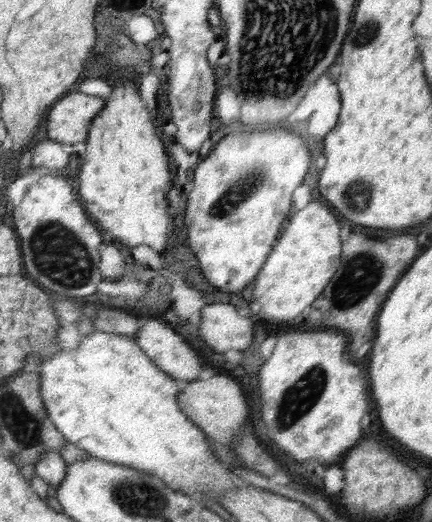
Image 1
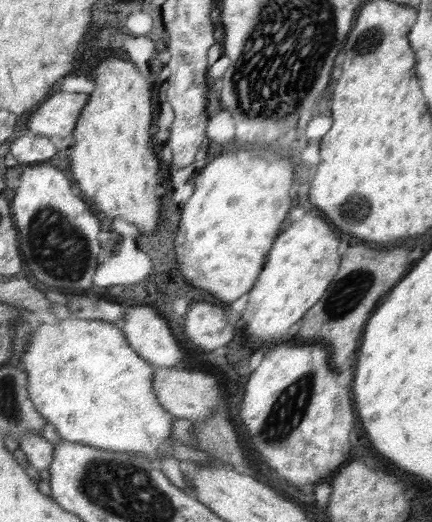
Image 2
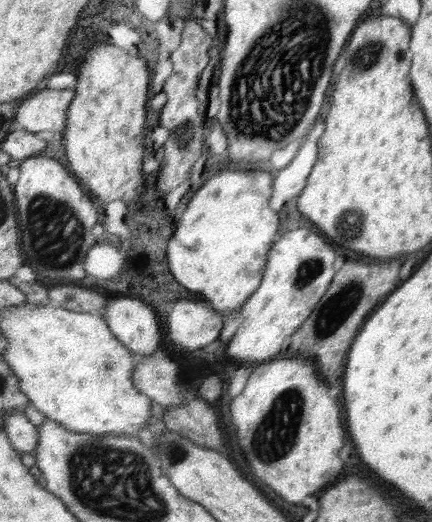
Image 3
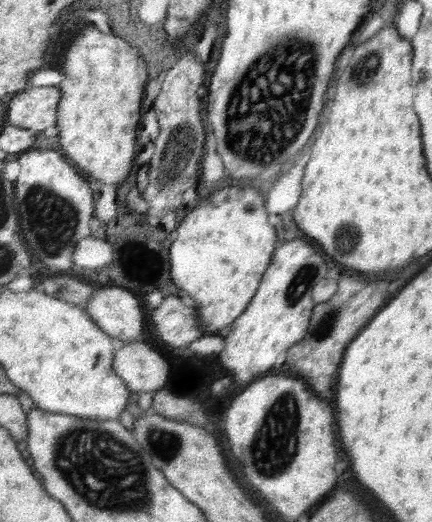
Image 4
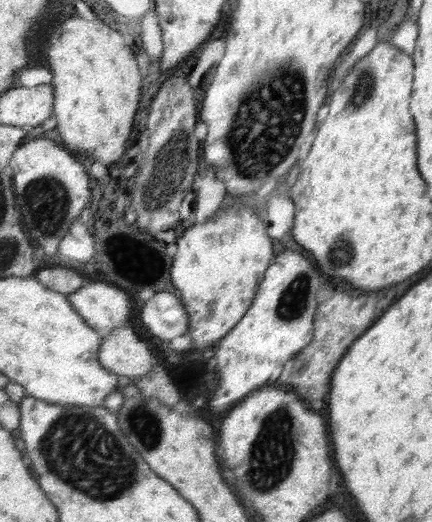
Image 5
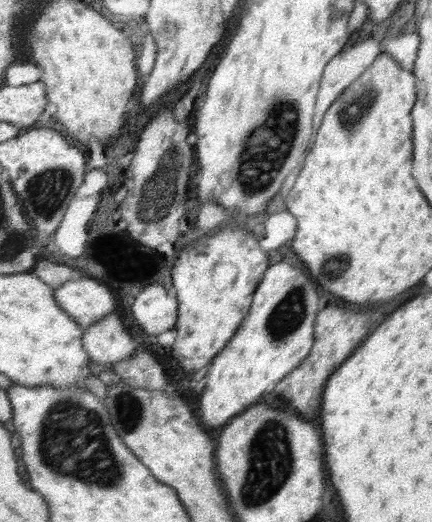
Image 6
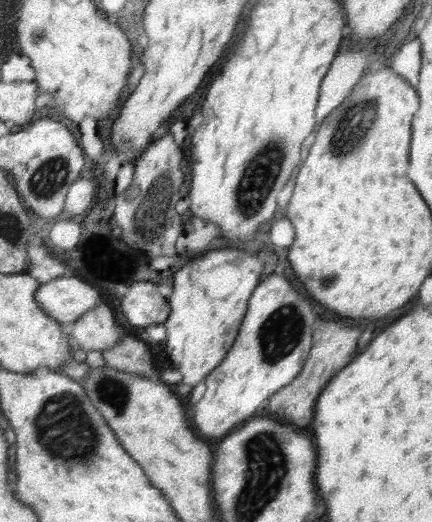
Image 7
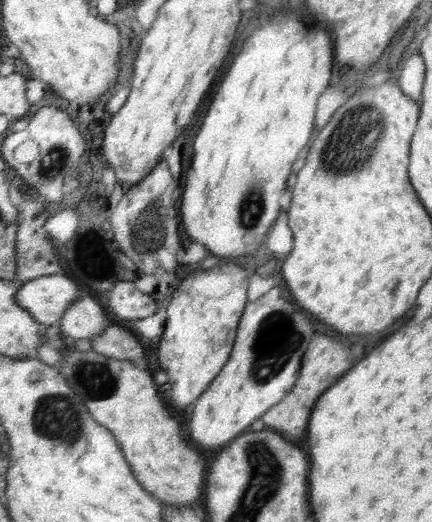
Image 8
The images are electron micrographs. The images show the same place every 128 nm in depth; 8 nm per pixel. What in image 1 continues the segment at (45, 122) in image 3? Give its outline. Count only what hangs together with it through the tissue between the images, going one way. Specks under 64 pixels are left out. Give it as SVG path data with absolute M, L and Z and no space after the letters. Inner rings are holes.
M80 91L64 95L48 110L47 138L68 145L86 142L92 118L96 118L104 104L104 98Z

